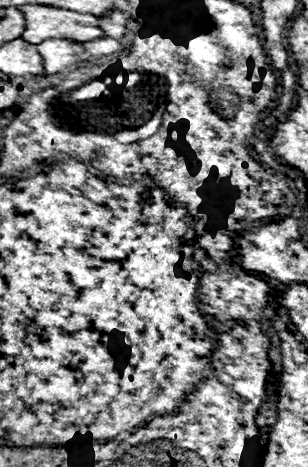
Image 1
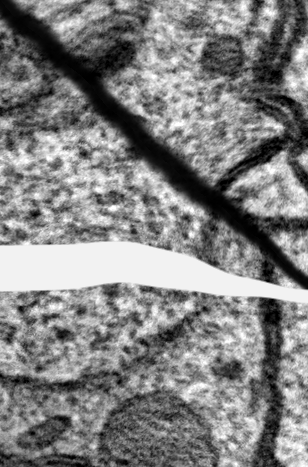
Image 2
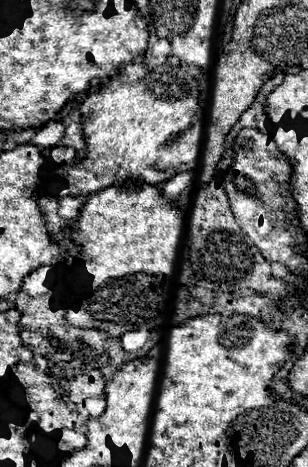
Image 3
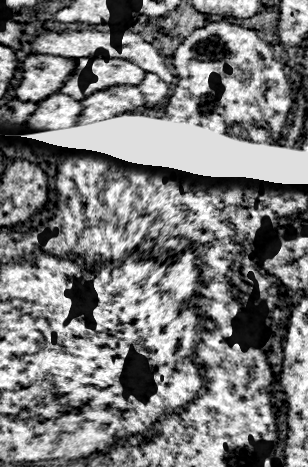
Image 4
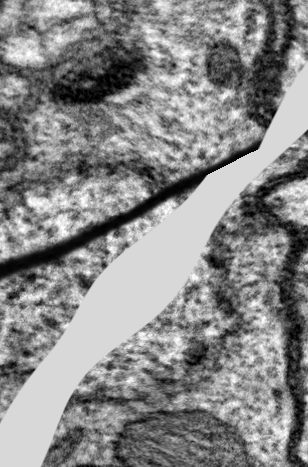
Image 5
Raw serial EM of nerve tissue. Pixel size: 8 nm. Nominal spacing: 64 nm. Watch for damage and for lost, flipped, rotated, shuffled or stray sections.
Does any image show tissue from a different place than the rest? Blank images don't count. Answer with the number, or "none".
3

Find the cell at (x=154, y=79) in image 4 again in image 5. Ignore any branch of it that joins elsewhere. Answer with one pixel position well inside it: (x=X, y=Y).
(x=103, y=11)

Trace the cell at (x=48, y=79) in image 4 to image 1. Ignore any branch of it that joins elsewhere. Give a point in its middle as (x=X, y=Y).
(x=6, y=24)

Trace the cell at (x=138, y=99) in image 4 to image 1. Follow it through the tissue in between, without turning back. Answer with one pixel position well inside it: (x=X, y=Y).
(x=60, y=54)

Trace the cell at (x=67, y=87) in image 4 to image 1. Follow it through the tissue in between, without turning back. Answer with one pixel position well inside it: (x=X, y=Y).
(x=45, y=22)

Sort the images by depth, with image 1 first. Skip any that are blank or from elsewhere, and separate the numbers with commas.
1, 5, 2, 4

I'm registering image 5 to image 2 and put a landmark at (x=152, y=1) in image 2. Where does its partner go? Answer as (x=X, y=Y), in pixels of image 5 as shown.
(x=140, y=18)

